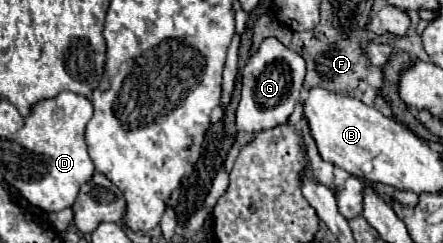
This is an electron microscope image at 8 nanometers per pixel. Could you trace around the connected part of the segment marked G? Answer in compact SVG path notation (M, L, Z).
M274 37L266 39L242 69L242 99L236 109L236 129L258 133L286 123L300 99L304 75L306 65L298 53L284 47Z

